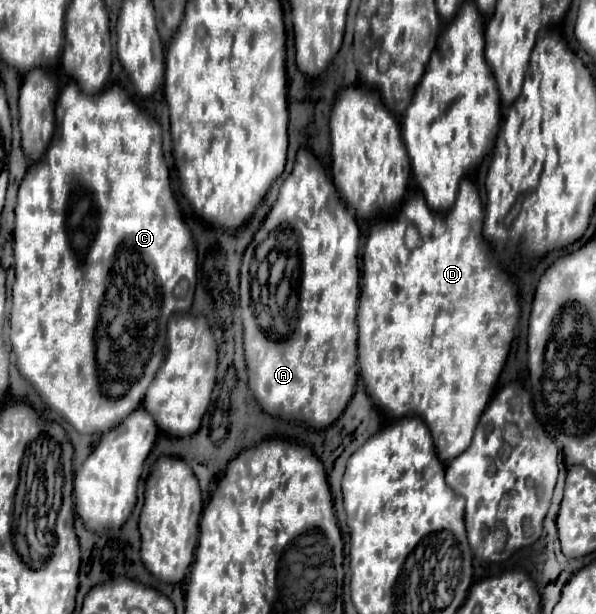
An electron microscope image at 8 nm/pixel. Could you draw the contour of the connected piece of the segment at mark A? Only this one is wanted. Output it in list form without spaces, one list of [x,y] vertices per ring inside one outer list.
[[[301,148],[297,152],[297,160],[295,160],[295,166],[293,166],[293,172],[287,176],[287,180],[281,184],[281,190],[279,190],[279,196],[273,204],[273,208],[269,210],[267,218],[263,220],[263,224],[259,226],[257,230],[257,238],[255,242],[251,244],[251,252],[247,252],[247,256],[243,256],[243,260],[249,260],[253,258],[255,254],[255,248],[265,240],[269,238],[271,232],[275,232],[277,228],[281,226],[287,226],[293,228],[297,232],[297,240],[299,240],[299,262],[301,262],[301,286],[299,286],[299,304],[297,304],[297,330],[293,330],[293,334],[289,334],[289,338],[283,338],[281,342],[277,342],[275,338],[265,338],[265,334],[261,334],[261,330],[257,330],[255,326],[255,318],[253,314],[249,312],[249,306],[247,302],[243,302],[243,340],[245,340],[245,360],[247,360],[247,372],[249,372],[249,388],[251,392],[255,394],[257,402],[263,406],[263,410],[271,416],[281,416],[283,420],[297,420],[297,422],[303,422],[311,428],[327,428],[331,426],[339,414],[345,410],[347,402],[351,400],[353,392],[355,392],[355,384],[357,384],[357,378],[359,378],[359,364],[357,364],[357,298],[359,298],[359,226],[349,210],[349,206],[345,206],[345,202],[341,202],[341,196],[337,194],[337,188],[333,186],[331,178],[327,176],[321,160],[311,152],[311,150],[305,150]]]

